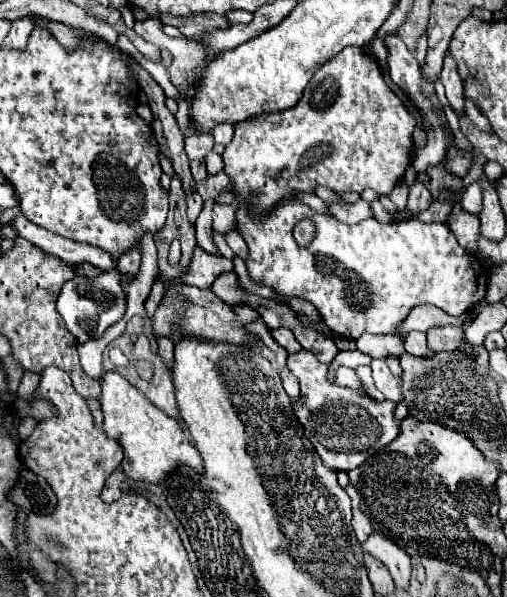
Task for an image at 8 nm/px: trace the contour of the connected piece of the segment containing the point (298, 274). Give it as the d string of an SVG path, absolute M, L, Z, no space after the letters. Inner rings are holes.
M296 200L280 204L276 210L270 212L270 216L264 216L260 220L252 220L246 214L244 206L240 206L240 210L236 212L236 222L238 232L244 236L250 248L246 264L252 280L274 288L278 292L278 302L284 296L310 300L332 332L352 340L360 338L362 332L396 334L396 326L400 324L400 320L404 320L408 312L418 304L432 304L450 316L462 316L486 296L486 268L478 262L474 254L466 252L458 244L450 228L440 222L424 224L418 220L402 220L394 224L380 224L376 218L368 218L360 224L346 226L336 218L316 214L306 204ZM304 218L312 220L312 224L316 226L316 236L308 246L298 246L292 236L292 228Z

